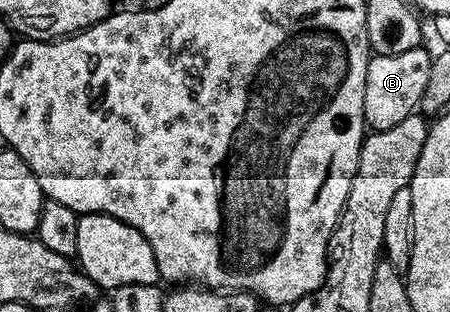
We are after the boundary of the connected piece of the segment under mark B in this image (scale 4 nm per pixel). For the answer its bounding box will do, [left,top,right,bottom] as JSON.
[363,47,432,131]

